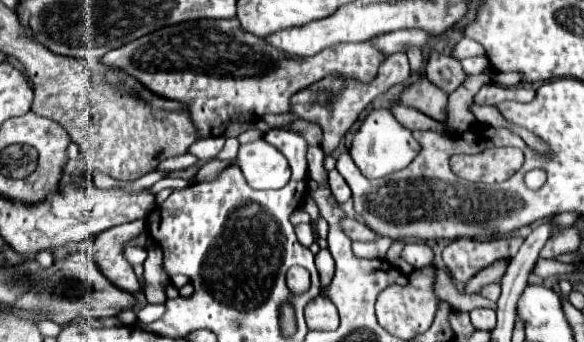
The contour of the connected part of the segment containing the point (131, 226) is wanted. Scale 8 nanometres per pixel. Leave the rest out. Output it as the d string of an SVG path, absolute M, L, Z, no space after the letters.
M139 218L127 224L113 226L105 232L101 232L93 242L91 242L91 254L101 268L101 272L121 290L127 292L139 292L141 282L135 276L131 264L125 260L123 254L123 244L131 238L137 237L147 229L146 220Z

